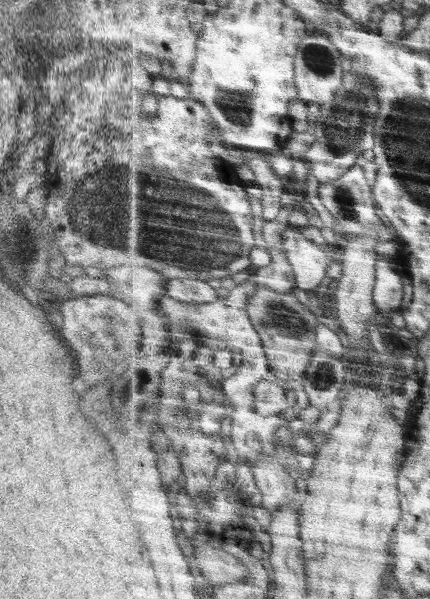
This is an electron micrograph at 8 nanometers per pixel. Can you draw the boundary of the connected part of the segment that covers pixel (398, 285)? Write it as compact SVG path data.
M380 259L377 265L377 285L375 303L380 312L388 319L393 309L401 309L405 300L404 276L397 268L392 267L388 259Z

